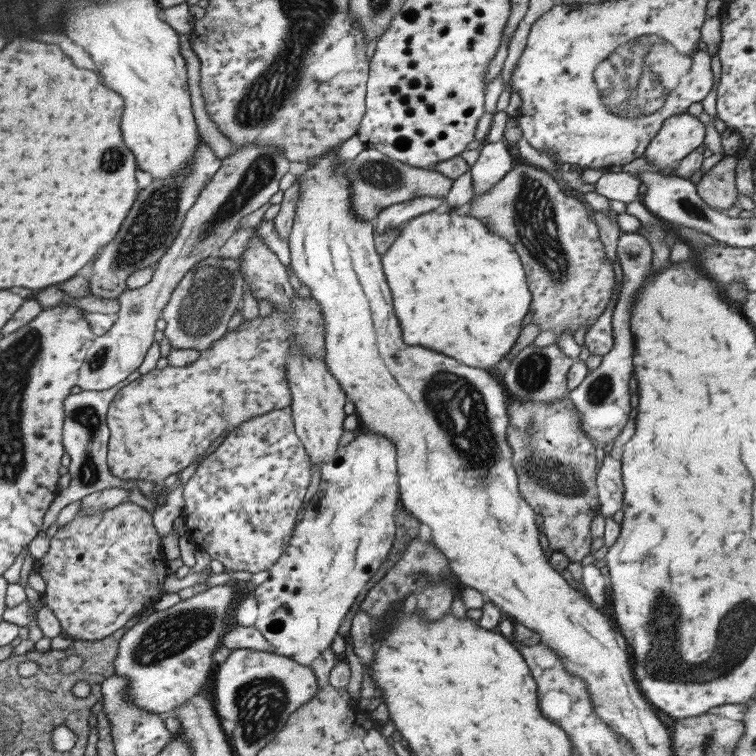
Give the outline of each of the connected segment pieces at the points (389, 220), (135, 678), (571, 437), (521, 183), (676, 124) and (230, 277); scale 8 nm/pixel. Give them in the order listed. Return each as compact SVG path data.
M418 197L410 201L404 201L399 204L392 204L389 208L384 208L378 214L378 224L376 232L386 233L396 227L400 227L406 220L421 216L426 212L431 212L443 204L444 199L436 197Z
M217 585L166 610L156 610L148 619L128 628L121 636L114 661L115 675L128 681L124 699L144 712L165 717L204 690L217 665L212 654L220 646L236 600L233 586Z
M569 396L549 403L516 397L507 405L507 413L507 441L514 454L512 464L518 472L520 494L535 514L542 516L541 530L546 534L552 552L562 552L568 560L581 562L590 553L590 546L594 540L590 533L590 524L600 513L600 502L595 483L599 471L598 458L593 442L583 431L580 413Z
M526 162L514 165L498 184L469 202L468 215L482 221L490 233L506 239L519 254L532 292L531 322L537 324L540 331L552 330L560 337L565 330L575 333L580 326L589 329L602 316L616 282L613 265L608 262L595 222L588 218L586 203L564 191L547 171Z
M688 112L675 114L667 118L661 125L662 128L650 141L646 152L642 156L646 157L647 161L658 170L664 170L667 166L678 164L679 160L682 160L703 144L706 128L697 116L692 116Z
M216 254L192 267L184 280L172 291L169 303L161 314L166 320L164 335L174 349L198 349L212 347L214 341L224 337L238 302L243 299L245 282L240 273L240 258L224 259Z

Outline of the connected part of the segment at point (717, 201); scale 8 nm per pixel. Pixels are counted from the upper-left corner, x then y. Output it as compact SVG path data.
M725 155L696 184L698 196L708 207L728 212L737 204L740 196L735 181L737 159L737 155Z

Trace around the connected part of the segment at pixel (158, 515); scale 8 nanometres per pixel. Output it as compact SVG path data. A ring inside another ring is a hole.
M184 484L178 486L166 497L166 502L156 505L152 513L152 525L161 539L173 533L173 521L182 515L185 500L183 498Z

